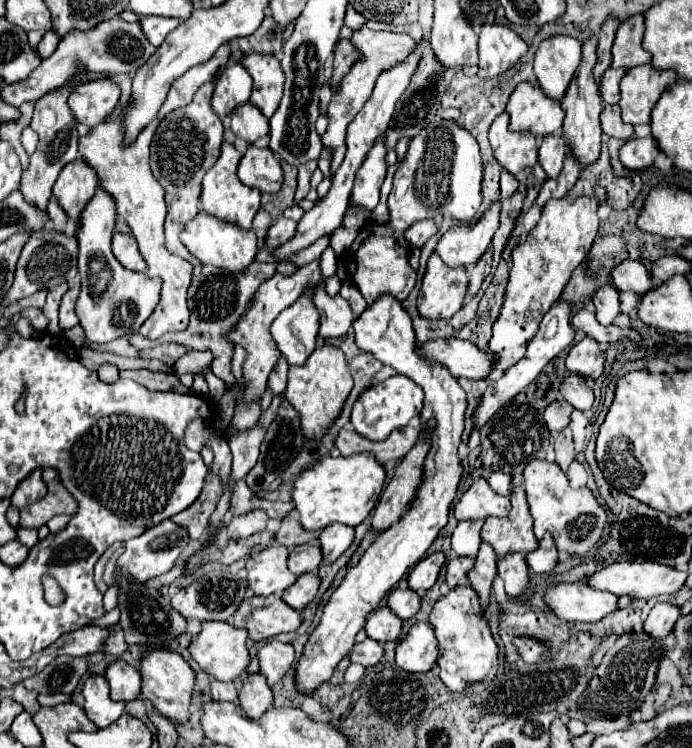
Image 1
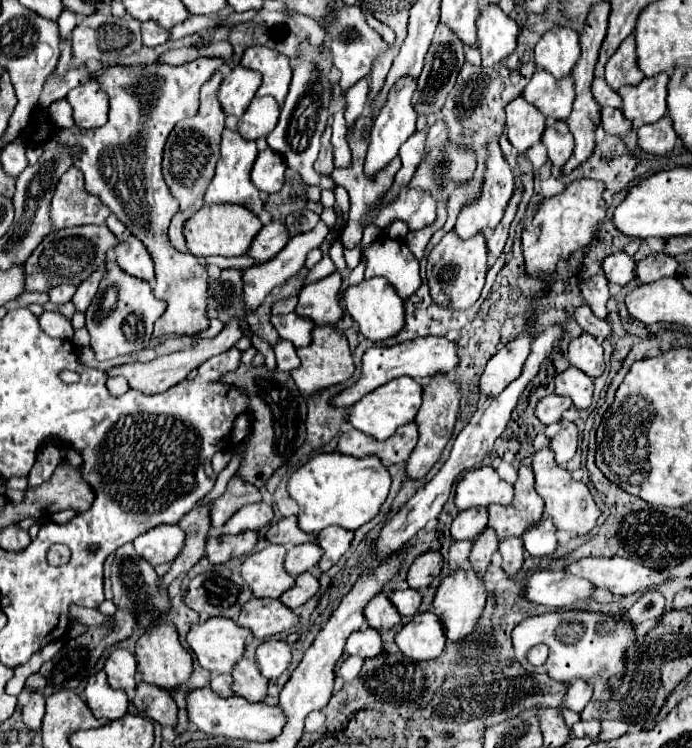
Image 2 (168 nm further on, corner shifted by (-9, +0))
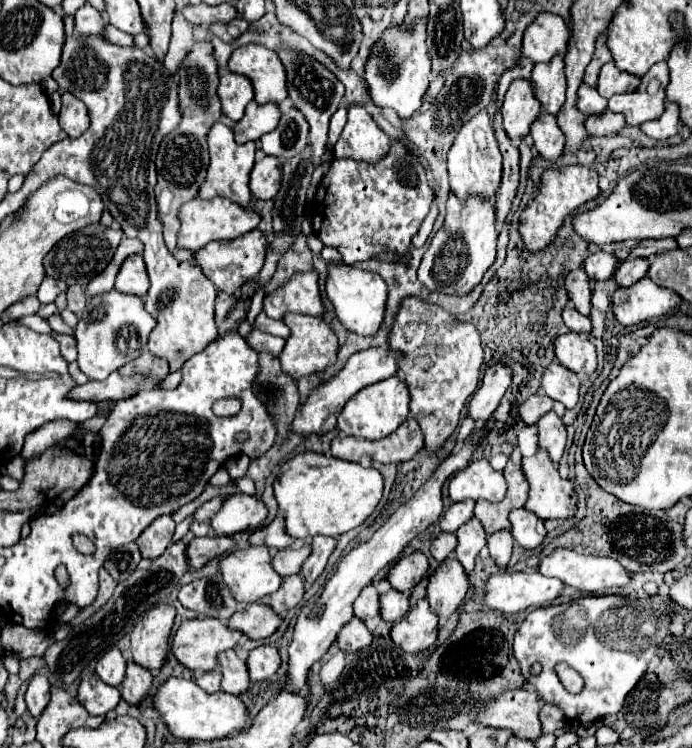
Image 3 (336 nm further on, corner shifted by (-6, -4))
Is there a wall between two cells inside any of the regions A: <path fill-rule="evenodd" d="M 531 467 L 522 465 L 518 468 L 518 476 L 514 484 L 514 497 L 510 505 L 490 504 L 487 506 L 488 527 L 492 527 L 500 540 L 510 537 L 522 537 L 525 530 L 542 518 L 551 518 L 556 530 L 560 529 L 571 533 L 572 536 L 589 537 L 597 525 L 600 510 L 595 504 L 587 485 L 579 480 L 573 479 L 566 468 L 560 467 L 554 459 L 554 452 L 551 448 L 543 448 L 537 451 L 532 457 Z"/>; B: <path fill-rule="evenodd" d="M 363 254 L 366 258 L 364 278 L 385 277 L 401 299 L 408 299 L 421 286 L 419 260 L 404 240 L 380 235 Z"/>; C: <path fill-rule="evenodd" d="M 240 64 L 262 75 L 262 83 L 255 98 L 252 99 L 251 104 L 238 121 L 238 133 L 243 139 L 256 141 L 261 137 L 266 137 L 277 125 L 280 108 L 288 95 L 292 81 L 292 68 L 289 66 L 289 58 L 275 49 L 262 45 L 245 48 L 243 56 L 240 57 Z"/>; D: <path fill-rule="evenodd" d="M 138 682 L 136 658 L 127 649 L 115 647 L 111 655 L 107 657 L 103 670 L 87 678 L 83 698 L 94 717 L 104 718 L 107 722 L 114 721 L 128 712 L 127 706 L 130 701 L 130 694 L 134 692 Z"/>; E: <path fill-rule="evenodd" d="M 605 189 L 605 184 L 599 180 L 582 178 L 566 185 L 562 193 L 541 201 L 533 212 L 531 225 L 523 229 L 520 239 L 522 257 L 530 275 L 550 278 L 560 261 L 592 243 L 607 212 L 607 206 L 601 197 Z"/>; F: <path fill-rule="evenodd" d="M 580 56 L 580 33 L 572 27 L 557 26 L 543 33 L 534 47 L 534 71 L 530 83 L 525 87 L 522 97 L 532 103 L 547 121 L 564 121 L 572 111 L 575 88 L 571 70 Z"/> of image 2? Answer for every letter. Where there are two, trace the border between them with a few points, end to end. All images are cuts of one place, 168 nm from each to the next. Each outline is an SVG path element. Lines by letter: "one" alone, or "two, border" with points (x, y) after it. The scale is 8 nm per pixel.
A: two, border (531, 467), (534, 478), (534, 490), (543, 501), (542, 517)
B: one
C: two, border (255, 96), (269, 95), (280, 107)
D: two, border (104, 670), (106, 681), (110, 686), (122, 688), (129, 694)
E: one
F: two, border (536, 70), (548, 70), (557, 78), (566, 74), (569, 75)

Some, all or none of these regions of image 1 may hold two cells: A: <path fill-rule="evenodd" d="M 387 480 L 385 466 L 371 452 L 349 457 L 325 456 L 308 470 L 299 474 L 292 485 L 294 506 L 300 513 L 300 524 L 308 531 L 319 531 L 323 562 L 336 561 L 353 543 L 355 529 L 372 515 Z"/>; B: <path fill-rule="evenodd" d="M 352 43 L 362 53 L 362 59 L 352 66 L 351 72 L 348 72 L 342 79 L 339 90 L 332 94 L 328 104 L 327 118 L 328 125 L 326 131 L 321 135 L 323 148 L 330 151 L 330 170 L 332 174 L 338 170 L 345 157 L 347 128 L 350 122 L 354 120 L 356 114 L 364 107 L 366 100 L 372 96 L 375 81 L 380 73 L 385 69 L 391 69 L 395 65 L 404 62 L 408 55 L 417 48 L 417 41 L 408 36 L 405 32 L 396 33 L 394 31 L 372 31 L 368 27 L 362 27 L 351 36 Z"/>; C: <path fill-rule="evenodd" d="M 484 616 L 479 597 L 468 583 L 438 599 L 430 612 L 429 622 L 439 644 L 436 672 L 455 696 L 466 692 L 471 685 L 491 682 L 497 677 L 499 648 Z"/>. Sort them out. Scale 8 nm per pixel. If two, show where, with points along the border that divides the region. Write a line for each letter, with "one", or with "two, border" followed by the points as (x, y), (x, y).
A: two, border (353, 528), (348, 524), (337, 521), (331, 522), (321, 530)
B: one
C: one

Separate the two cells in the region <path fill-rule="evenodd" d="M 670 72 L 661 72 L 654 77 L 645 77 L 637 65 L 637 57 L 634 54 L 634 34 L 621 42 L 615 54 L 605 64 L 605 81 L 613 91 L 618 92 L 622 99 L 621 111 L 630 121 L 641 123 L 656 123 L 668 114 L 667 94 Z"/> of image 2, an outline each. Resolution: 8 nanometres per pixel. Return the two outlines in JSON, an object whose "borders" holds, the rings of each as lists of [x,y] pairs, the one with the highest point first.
{"borders":[[[[634,34],[621,42],[615,54],[605,64],[605,81],[613,91],[618,92],[625,86],[636,86],[645,75],[637,65],[634,54]]],[[[670,72],[645,77],[636,86],[622,87],[618,94],[622,99],[621,111],[630,121],[656,123],[668,114],[667,94]]]]}

